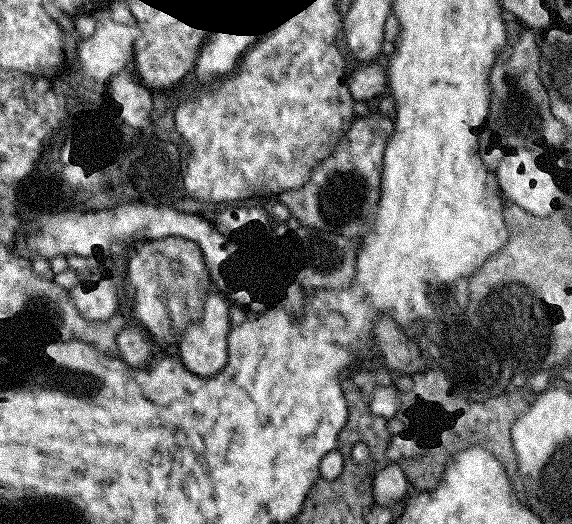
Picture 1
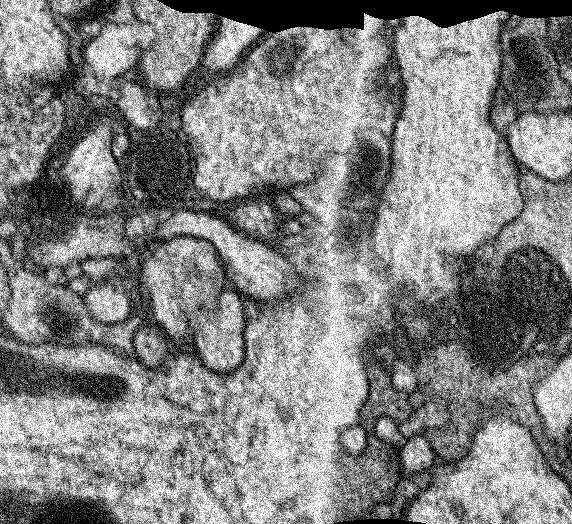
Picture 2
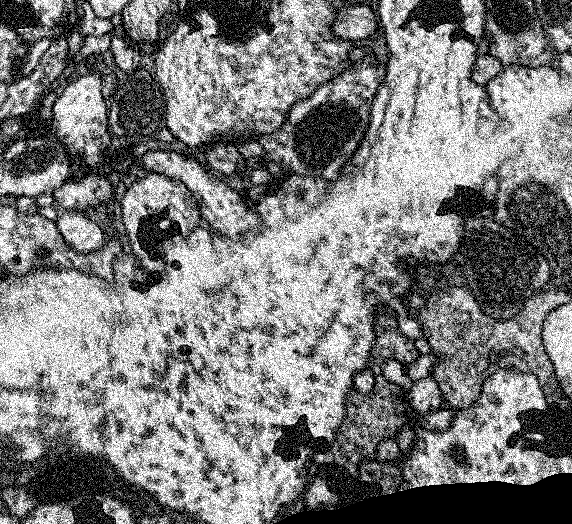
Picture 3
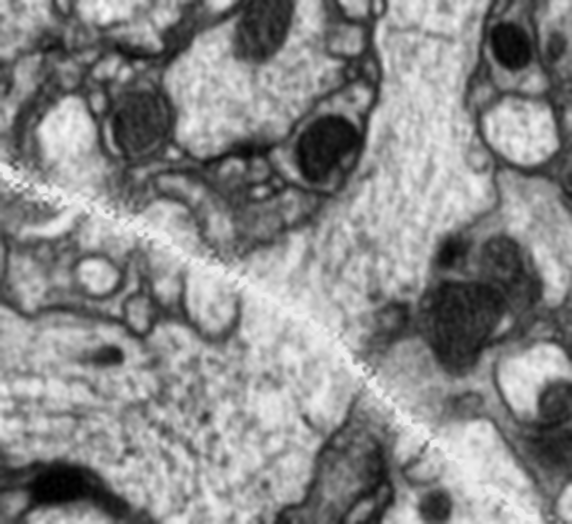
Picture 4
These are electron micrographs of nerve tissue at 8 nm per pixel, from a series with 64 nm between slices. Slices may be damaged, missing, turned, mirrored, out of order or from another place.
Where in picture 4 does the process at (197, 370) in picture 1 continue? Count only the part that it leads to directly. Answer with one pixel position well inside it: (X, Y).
(210, 297)

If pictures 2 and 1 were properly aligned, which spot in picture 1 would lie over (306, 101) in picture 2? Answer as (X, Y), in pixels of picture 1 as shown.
(299, 107)

